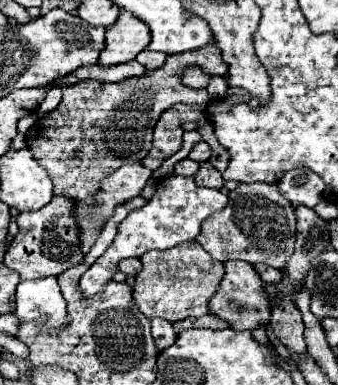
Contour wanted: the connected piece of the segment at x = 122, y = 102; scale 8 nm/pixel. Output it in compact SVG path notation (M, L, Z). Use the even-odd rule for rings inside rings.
M211 43L201 51L189 51L177 57L171 55L161 69L147 71L143 77L117 83L85 79L63 87L63 99L57 109L37 119L27 133L27 147L33 151L35 161L49 173L55 185L53 193L77 201L91 197L101 191L101 179L123 163L141 161L149 153L153 127L165 109L173 103L207 103L209 95L181 85L181 73L187 65L199 65L209 75L227 75L221 51Z

